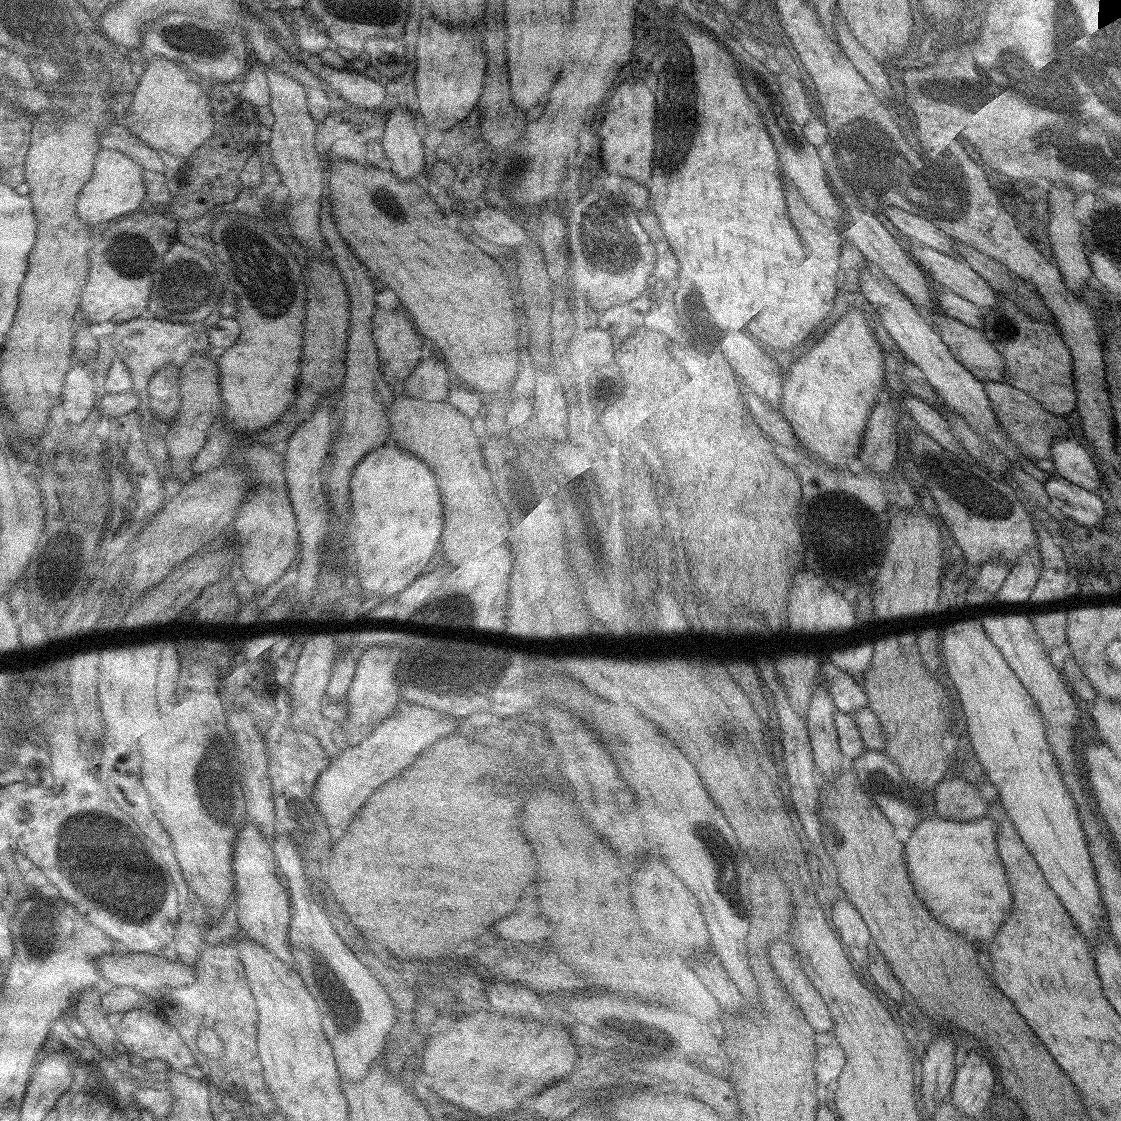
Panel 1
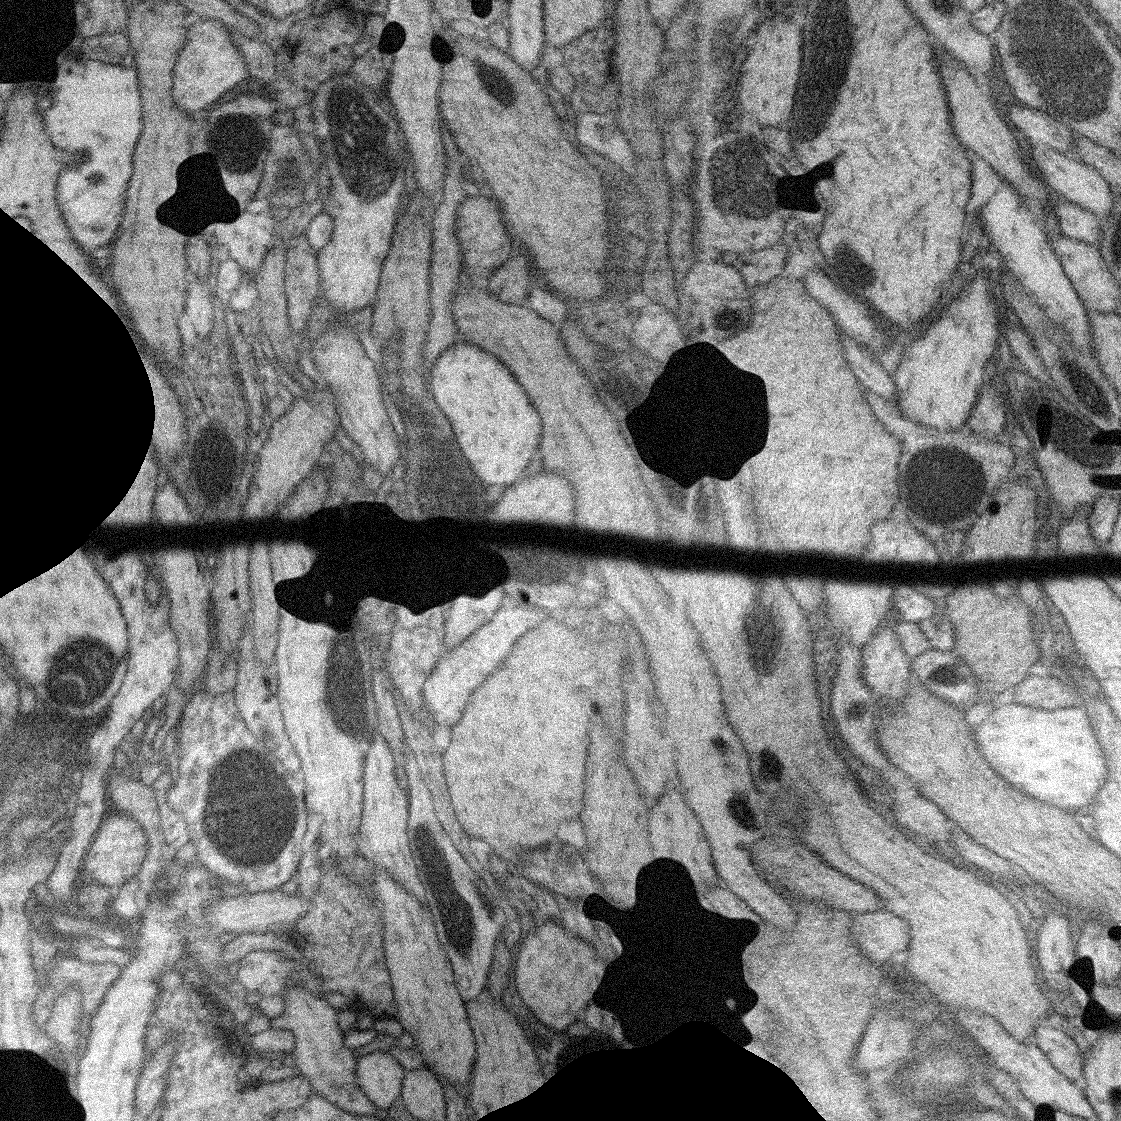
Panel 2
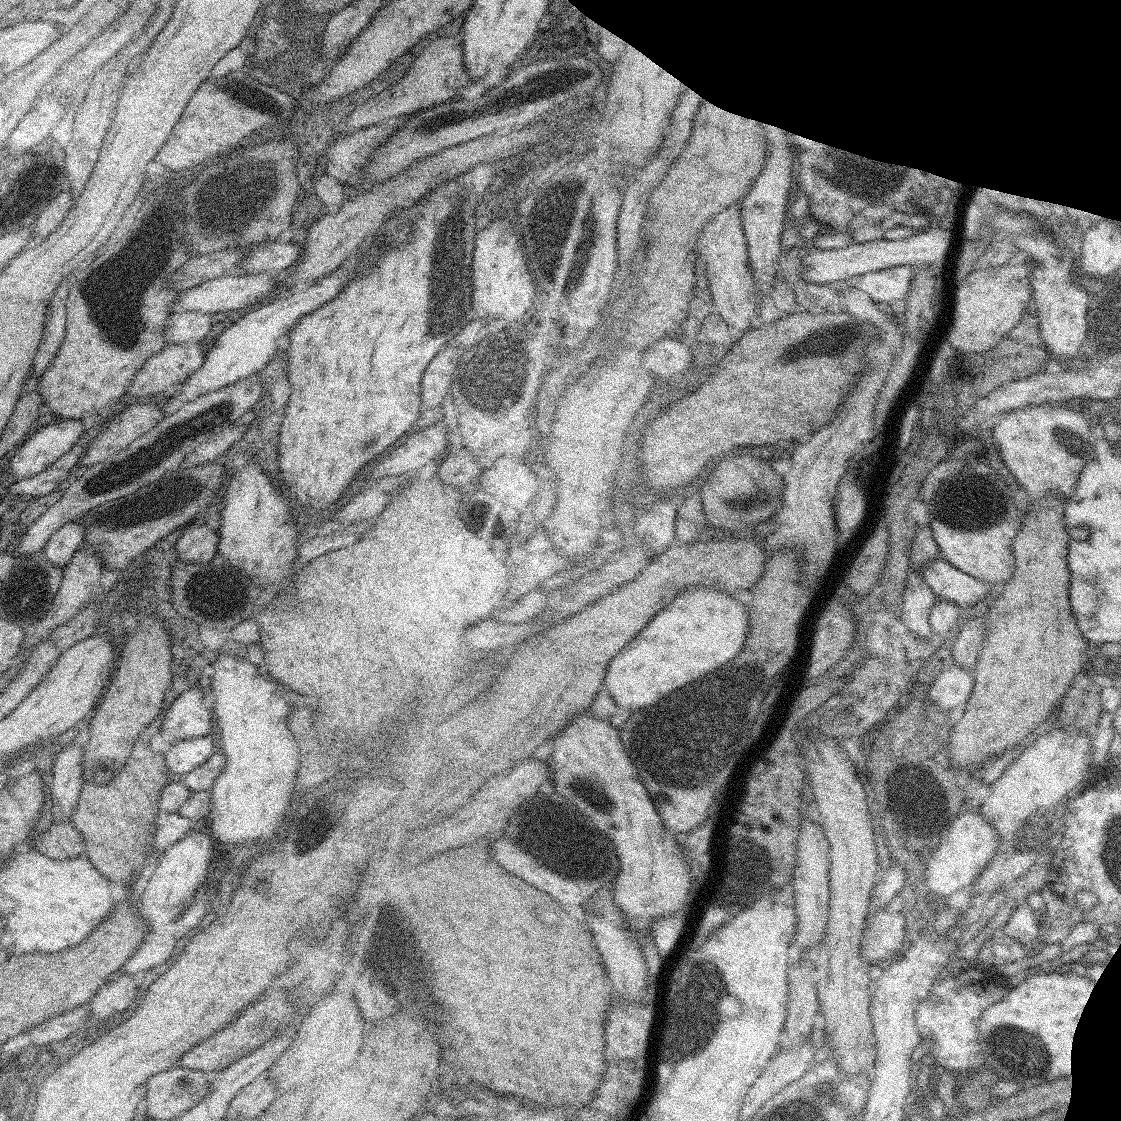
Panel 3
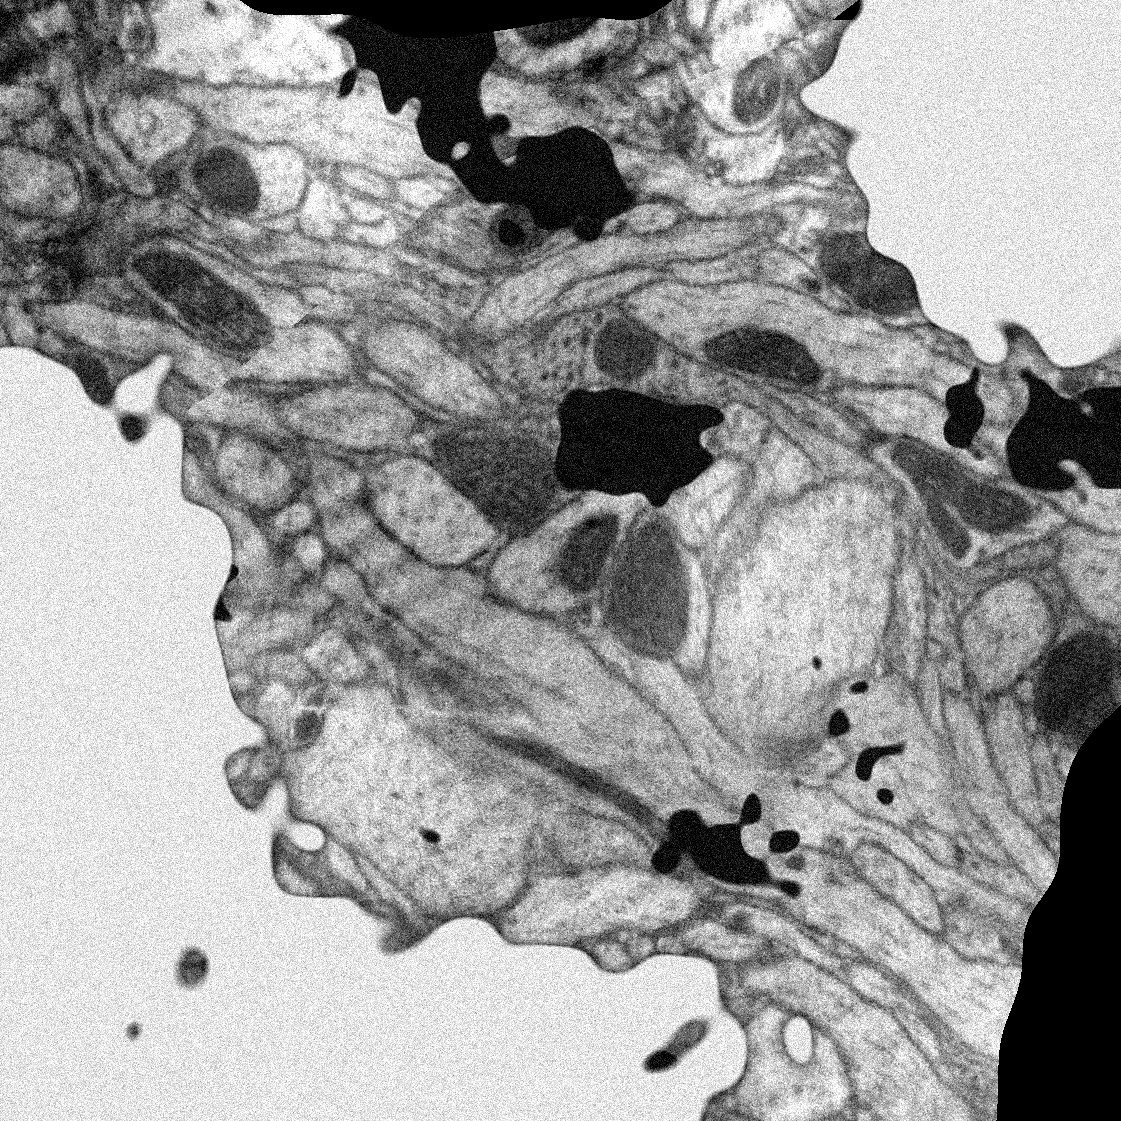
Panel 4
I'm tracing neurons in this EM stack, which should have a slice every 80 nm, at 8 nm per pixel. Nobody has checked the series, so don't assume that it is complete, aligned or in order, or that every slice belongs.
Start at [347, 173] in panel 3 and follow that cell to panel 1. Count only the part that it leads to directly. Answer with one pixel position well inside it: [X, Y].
[794, 90]

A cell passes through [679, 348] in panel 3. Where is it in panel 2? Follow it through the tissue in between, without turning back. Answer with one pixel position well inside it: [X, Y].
[600, 134]

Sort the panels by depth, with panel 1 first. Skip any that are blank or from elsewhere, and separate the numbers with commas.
1, 2, 4, 3

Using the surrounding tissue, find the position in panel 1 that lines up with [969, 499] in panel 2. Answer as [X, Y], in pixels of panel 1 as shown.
[871, 551]

